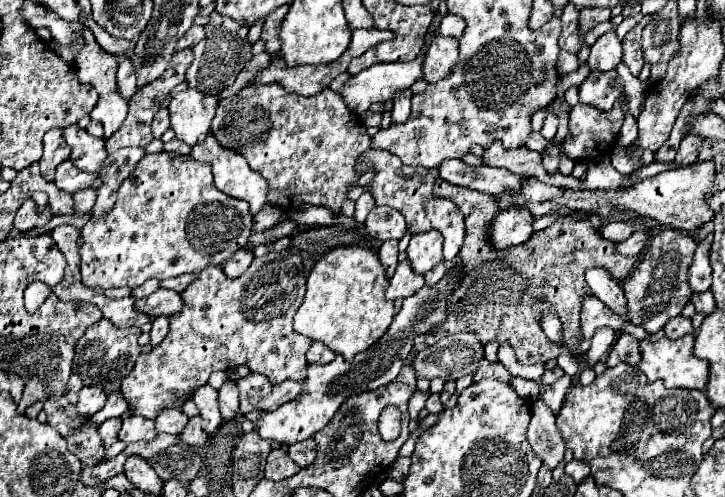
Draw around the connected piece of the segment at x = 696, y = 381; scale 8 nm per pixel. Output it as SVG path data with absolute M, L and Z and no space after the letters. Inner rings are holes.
M684 335L680 339L658 339L658 341L642 341L640 353L642 359L638 363L638 369L648 377L648 381L662 379L666 387L680 387L680 389L698 389L702 391L708 381L708 363L694 357L692 353L694 347L694 335Z

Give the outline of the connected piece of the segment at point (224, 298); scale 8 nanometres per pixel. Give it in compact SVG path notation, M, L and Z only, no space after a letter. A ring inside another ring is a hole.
M288 249L288 251L282 251L282 253L270 251L270 253L262 255L262 257L254 257L250 269L248 269L244 275L236 277L236 279L228 279L228 277L224 275L222 267L218 267L218 265L210 265L210 267L206 267L204 271L200 271L200 273L196 275L196 279L180 293L184 305L182 305L182 309L180 309L178 313L170 315L170 331L168 331L166 339L164 339L158 347L154 347L148 355L140 355L132 372L122 381L122 393L124 393L126 401L128 401L128 405L134 409L134 415L142 415L142 417L148 417L148 419L156 419L158 411L164 409L164 407L168 407L168 405L180 405L180 407L182 407L188 399L192 399L192 393L194 393L198 387L202 387L202 385L208 383L208 377L210 377L214 371L228 371L228 369L234 369L234 367L240 367L240 365L246 365L246 367L248 367L250 371L254 371L254 373L266 375L272 385L274 385L276 381L286 381L286 379L304 379L304 377L306 377L306 367L308 367L306 351L310 349L312 341L292 329L294 313L296 313L298 307L302 305L304 293L306 293L306 275L304 275L304 269L300 269L300 267L304 267L300 255Z

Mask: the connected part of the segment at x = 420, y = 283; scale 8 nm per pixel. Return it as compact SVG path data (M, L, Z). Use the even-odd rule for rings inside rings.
M404 261L396 267L396 273L390 279L390 287L386 291L386 297L392 301L398 297L406 299L406 297L412 297L412 293L416 293L422 287L424 287L424 275L414 273L410 267L410 261Z

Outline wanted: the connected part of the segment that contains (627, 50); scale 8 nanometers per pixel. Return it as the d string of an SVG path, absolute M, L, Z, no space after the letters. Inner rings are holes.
M646 15L630 33L626 33L626 37L622 39L622 45L624 45L624 57L622 61L630 67L632 75L638 77L640 75L640 69L644 65L644 57L642 57L642 45L640 45L640 35L642 35L642 29L644 25L648 25L648 19L652 15Z

